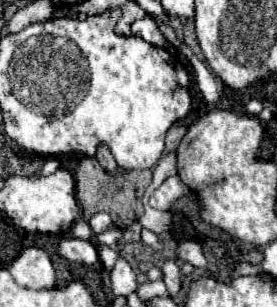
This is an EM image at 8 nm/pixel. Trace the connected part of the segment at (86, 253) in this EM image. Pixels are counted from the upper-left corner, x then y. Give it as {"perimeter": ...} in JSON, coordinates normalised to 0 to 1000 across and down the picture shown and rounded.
{"perimeter":[[[227,775],[213,788],[206,821],[256,853],[278,853],[278,860],[300,860],[300,866],[336,866],[350,808],[329,788],[292,782],[292,775]]]}

